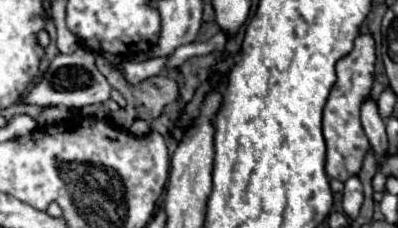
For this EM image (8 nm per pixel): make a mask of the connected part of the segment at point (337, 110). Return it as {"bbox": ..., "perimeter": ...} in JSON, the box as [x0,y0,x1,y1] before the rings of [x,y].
{"bbox":[322,32,376,182],"perimeter":[[[370,32],[360,34],[354,40],[352,52],[336,64],[338,80],[324,106],[322,126],[324,126],[324,140],[326,140],[326,174],[342,182],[346,182],[350,176],[356,176],[360,172],[364,154],[370,150],[370,144],[366,142],[366,136],[360,124],[360,108],[372,94],[374,64],[376,64],[374,36]]]}

